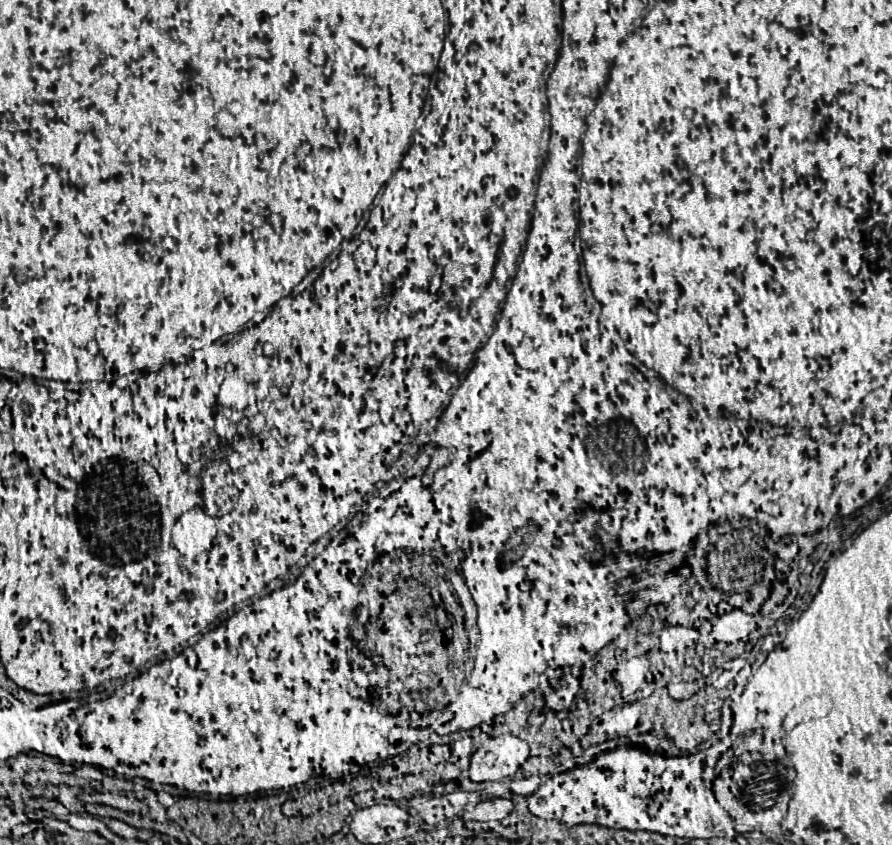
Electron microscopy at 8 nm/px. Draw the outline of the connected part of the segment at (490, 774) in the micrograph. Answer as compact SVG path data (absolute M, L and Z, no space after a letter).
M518 736L486 738L470 756L468 778L472 782L494 782L514 774L528 758L528 746Z

